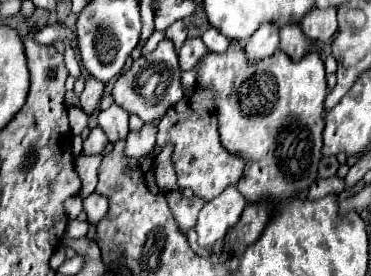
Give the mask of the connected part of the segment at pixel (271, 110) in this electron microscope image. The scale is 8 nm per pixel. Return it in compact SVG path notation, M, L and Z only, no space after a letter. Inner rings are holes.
M232 42L228 52L224 54L208 54L198 64L196 82L204 88L216 90L218 104L218 122L220 122L220 138L226 150L240 156L246 164L238 190L246 198L252 200L284 200L294 196L300 190L310 188L310 184L318 178L318 162L322 158L322 130L324 130L324 98L326 98L326 72L324 62L316 52L306 54L302 60L292 62L280 50L264 60L254 64L248 62L244 50L238 42ZM282 132L282 154L278 154L278 138Z

